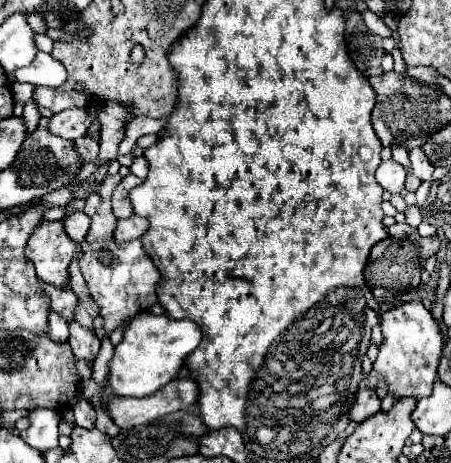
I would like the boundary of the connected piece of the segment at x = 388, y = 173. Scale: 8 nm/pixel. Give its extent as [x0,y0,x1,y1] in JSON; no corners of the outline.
[376,159,406,193]

